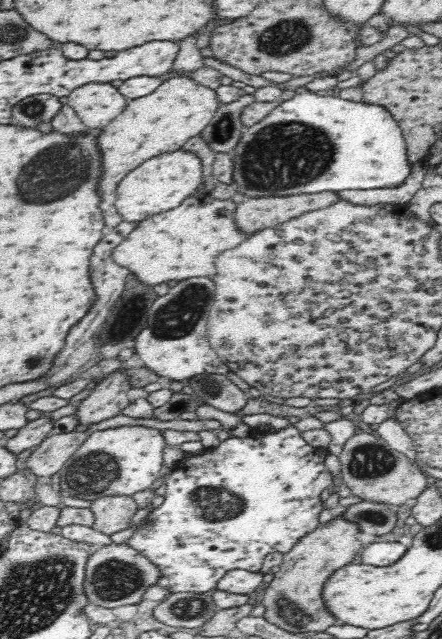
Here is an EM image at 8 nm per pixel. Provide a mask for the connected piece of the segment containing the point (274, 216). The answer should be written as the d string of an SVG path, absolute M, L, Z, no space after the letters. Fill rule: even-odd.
M337 192L249 198L236 206L235 224L241 232L249 236L257 230L279 226L305 212L327 208L339 200Z

